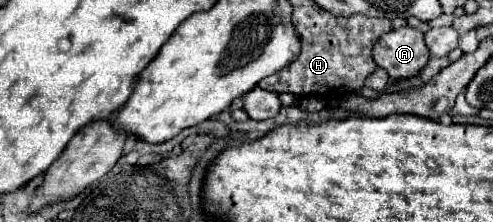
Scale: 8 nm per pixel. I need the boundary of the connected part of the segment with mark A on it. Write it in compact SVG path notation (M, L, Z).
M394 28L374 44L374 62L384 68L390 80L408 80L418 76L428 64L430 52L424 44L424 32L418 28Z

